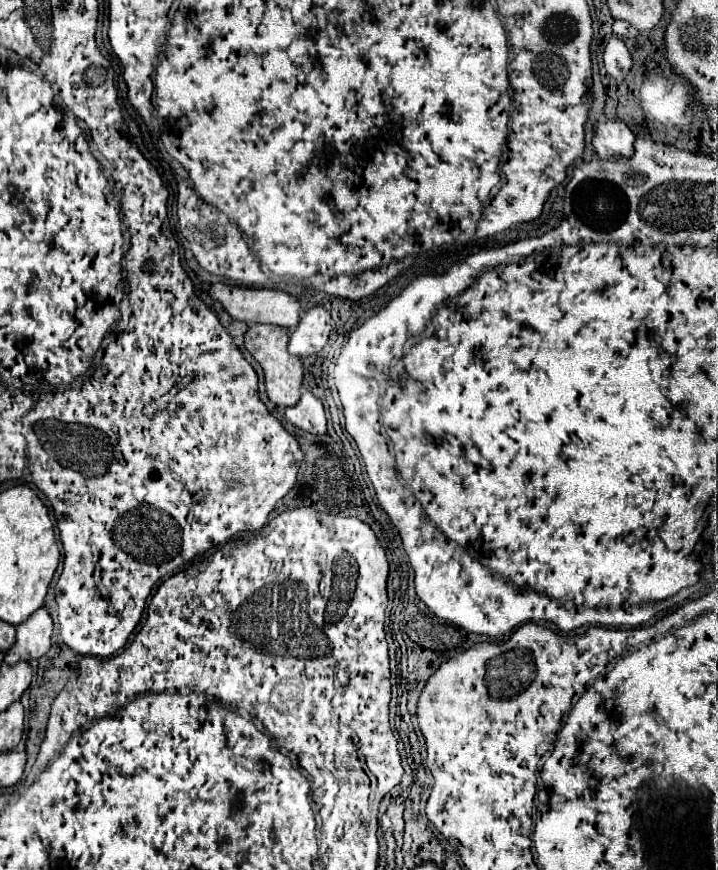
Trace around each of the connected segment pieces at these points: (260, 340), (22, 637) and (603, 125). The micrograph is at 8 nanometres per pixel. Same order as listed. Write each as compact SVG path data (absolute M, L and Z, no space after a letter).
M252 325L246 331L246 349L252 353L252 357L262 365L264 377L266 377L266 393L272 403L278 407L290 407L298 403L300 399L300 387L304 379L304 369L300 357L292 357L288 353L288 329L274 327L274 325Z
M46 607L34 611L24 623L16 625L16 643L6 651L4 663L14 665L20 661L34 661L50 649L52 619Z
M612 119L612 121L596 123L596 133L594 133L592 145L602 159L606 159L610 155L630 157L634 151L632 143L634 143L634 133L628 129L628 125L624 121Z

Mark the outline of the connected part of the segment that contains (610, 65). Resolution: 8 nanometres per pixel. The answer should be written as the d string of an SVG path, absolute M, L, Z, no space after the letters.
M612 35L606 51L604 51L604 65L610 77L614 79L624 79L630 73L632 67L632 57L624 45L624 41L618 35Z

